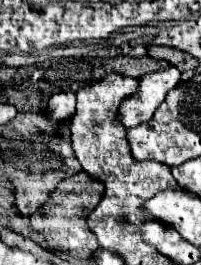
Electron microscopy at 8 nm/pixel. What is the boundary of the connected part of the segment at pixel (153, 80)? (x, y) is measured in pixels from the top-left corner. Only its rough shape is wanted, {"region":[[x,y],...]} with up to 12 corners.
{"region":[[175,66],[141,76],[121,102],[117,122],[147,122],[181,80]]}

